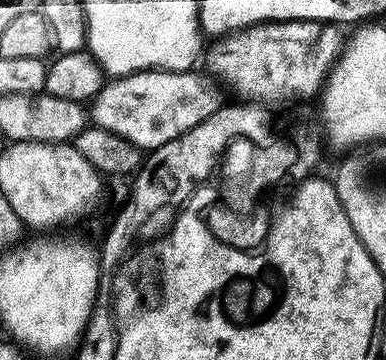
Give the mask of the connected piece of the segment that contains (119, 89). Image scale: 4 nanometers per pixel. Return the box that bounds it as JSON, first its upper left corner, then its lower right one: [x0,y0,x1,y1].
[93,70,224,152]

